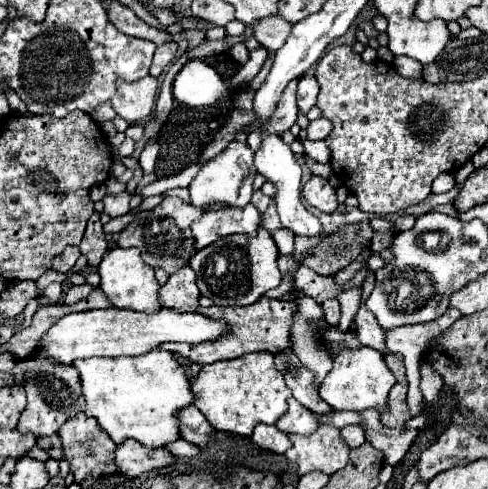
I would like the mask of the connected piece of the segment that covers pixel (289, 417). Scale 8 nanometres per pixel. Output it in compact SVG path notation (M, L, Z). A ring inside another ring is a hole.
M288 400L288 412L276 422L276 426L286 434L310 434L318 428L314 414L298 404L298 400Z

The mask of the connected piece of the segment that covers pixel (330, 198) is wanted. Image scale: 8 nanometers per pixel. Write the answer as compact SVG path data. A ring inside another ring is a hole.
M312 176L304 186L302 186L302 196L306 202L322 212L334 212L338 202L336 202L336 190L330 186L330 182L322 176Z

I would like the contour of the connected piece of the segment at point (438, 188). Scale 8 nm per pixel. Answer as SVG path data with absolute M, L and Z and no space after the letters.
M442 174L438 176L432 183L432 192L435 194L441 194L448 192L448 190L454 187L454 174Z

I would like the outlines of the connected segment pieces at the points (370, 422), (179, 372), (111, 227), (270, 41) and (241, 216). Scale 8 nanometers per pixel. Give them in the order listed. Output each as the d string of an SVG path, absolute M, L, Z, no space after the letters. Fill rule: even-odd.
M374 408L360 412L360 416L362 416L362 422L360 422L362 430L366 432L366 442L372 444L374 448L382 450L386 464L390 464L390 466L398 464L404 458L404 454L408 452L418 430L408 430L408 428L390 430L380 424L380 414Z
M152 350L144 356L94 356L86 360L74 360L74 368L80 374L82 394L86 398L86 416L94 416L104 432L120 444L126 438L134 438L146 446L162 448L164 444L180 438L178 422L174 414L192 404L188 378L182 366L174 360L172 352Z
M132 212L124 214L124 216L112 218L107 224L103 226L105 234L119 233L124 226L128 226L128 222L132 220Z
M270 16L266 20L260 20L258 24L252 26L254 30L254 38L266 48L266 50L278 50L286 36L290 34L292 30L292 24L290 22L284 22L280 16Z
M248 204L246 208L206 210L202 218L192 224L194 248L200 250L228 234L256 234L260 222L262 216L252 204Z

